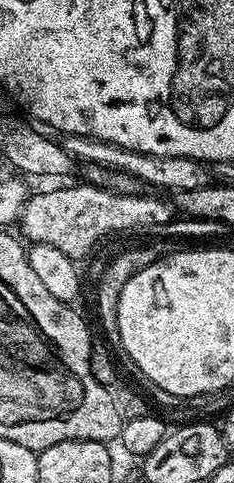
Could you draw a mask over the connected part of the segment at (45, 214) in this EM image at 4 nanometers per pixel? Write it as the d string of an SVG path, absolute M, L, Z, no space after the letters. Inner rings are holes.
M88 183L69 185L66 189L53 189L50 193L37 193L26 200L19 218L20 236L26 242L38 245L51 243L51 247L63 251L63 255L74 259L82 259L93 248L97 241L104 239L108 233L121 233L124 229L153 229L174 220L175 209L164 201L164 196L145 197L141 193L135 195L119 195L110 189L95 187Z

